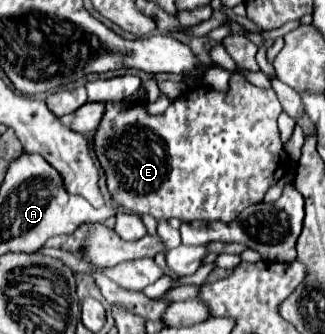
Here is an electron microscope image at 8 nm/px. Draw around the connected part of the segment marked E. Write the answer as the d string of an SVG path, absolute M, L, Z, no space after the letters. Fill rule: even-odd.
M232 75L230 77L230 93L214 93L214 89L204 87L204 89L192 89L186 95L178 97L176 101L170 103L170 107L162 113L162 115L148 115L146 113L146 105L124 105L122 103L110 103L100 127L96 131L94 137L94 151L96 157L108 177L108 191L116 195L116 201L126 209L132 211L136 215L144 215L150 213L156 219L170 219L170 217L182 217L186 223L190 221L198 221L198 219L206 219L206 221L234 221L242 209L246 209L248 205L260 203L264 199L264 193L288 171L288 155L282 149L282 141L280 141L280 131L278 131L278 115L282 113L282 105L276 97L276 93L272 89L260 89L256 85L252 85L248 79L244 79L242 75Z

